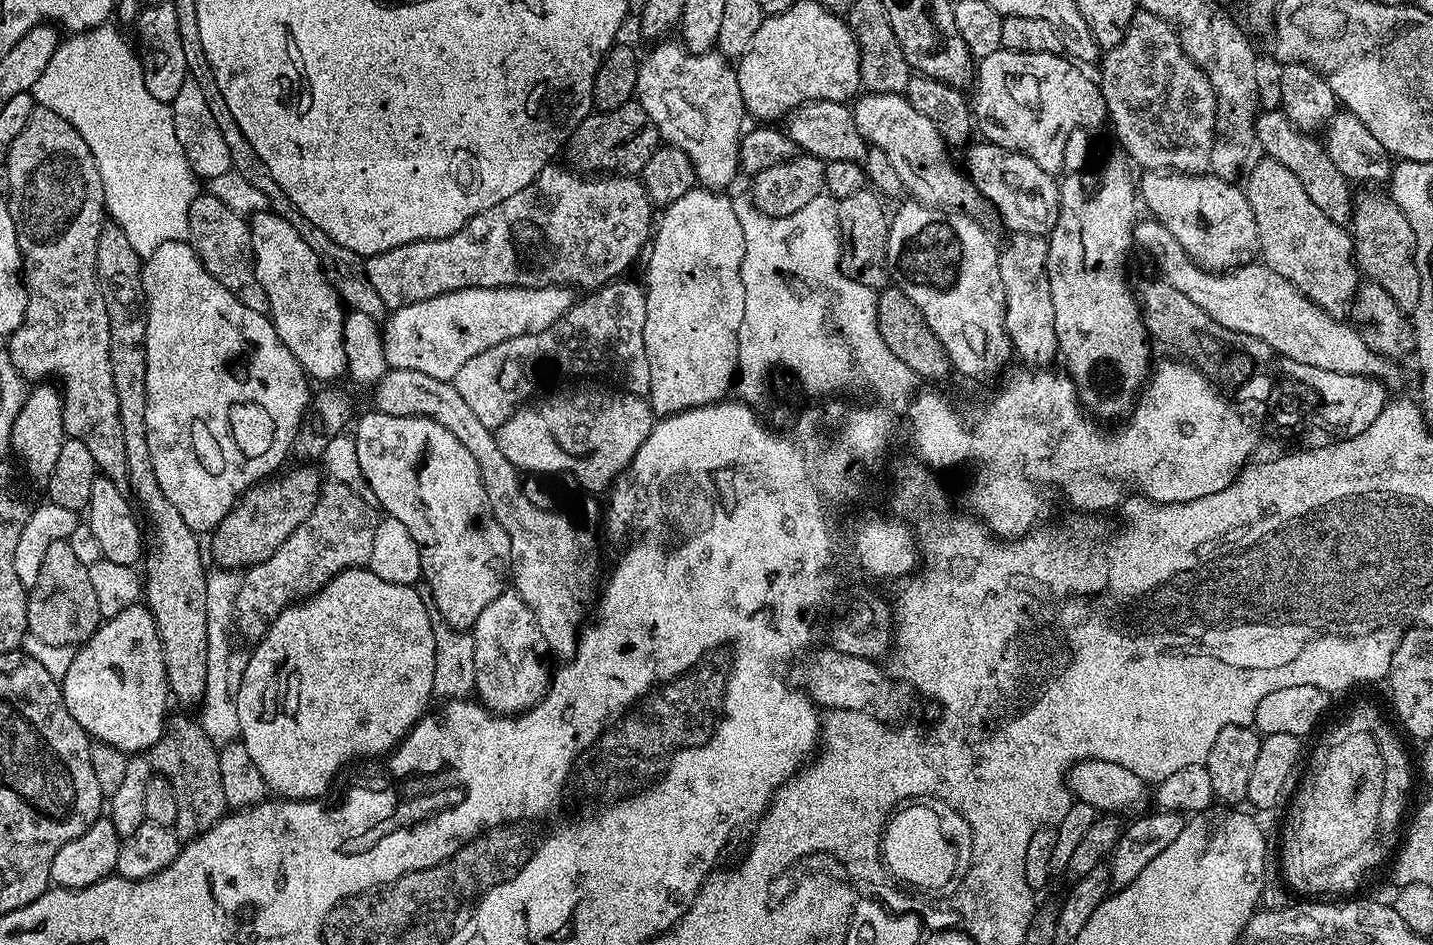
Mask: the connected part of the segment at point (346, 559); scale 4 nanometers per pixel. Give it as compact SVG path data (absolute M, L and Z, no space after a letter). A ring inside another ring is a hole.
M325 483L320 490L320 500L314 506L310 518L266 558L266 562L253 564L251 568L243 573L240 581L240 589L236 595L236 614L234 617L235 627L249 642L261 640L267 634L269 626L276 621L278 614L292 604L307 601L308 597L315 592L320 592L340 572L348 568L362 568L367 565L370 558L370 549L374 546L374 530L376 520L368 513L368 504L365 497L345 485Z

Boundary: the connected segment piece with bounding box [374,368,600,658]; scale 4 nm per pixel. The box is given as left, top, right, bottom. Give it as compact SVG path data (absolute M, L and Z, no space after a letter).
M389 368L384 377L375 384L376 392L375 411L394 414L395 416L425 416L438 426L446 426L470 454L474 454L474 462L478 462L478 470L482 474L482 486L486 490L486 498L492 507L494 518L506 530L510 538L510 584L516 593L530 606L534 612L534 618L544 635L544 642L549 653L552 652L559 658L570 658L576 652L578 633L581 631L584 620L584 604L593 596L598 588L596 575L600 572L600 548L596 545L596 532L584 520L576 516L567 516L567 511L542 510L530 502L524 493L522 476L518 469L512 465L510 458L502 454L502 450L496 441L496 433L493 429L482 426L482 421L470 410L470 405L458 394L455 383L450 380L430 378L430 374L418 374L418 370L406 370L405 368Z

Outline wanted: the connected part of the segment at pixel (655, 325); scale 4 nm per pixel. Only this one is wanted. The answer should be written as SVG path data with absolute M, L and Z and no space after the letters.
M702 186L691 188L682 198L678 198L672 204L659 213L658 223L654 228L654 235L650 240L648 256L648 284L646 283L646 330L644 341L646 342L646 358L650 358L650 390L647 401L652 405L652 411L657 417L673 416L679 412L685 412L691 408L701 408L707 404L719 404L725 399L728 387L733 387L738 376L736 363L738 362L738 326L742 326L742 314L746 314L746 286L740 277L740 264L744 261L744 235L742 225L738 223L738 214L732 209L733 197L728 194L709 192Z

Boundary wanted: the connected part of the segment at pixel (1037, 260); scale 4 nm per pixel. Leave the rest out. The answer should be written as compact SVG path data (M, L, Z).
M1018 232L1007 237L1008 245L999 249L1000 254L1000 273L1002 274L1002 286L1004 287L1004 293L1006 294L1006 334L1010 338L1012 347L1017 357L1021 356L1023 363L1028 366L1048 366L1053 359L1054 361L1058 356L1058 338L1054 334L1054 302L1050 298L1050 278L1046 278L1046 254L1048 253L1048 241L1043 236L1034 236L1032 234L1026 234L1025 232Z

